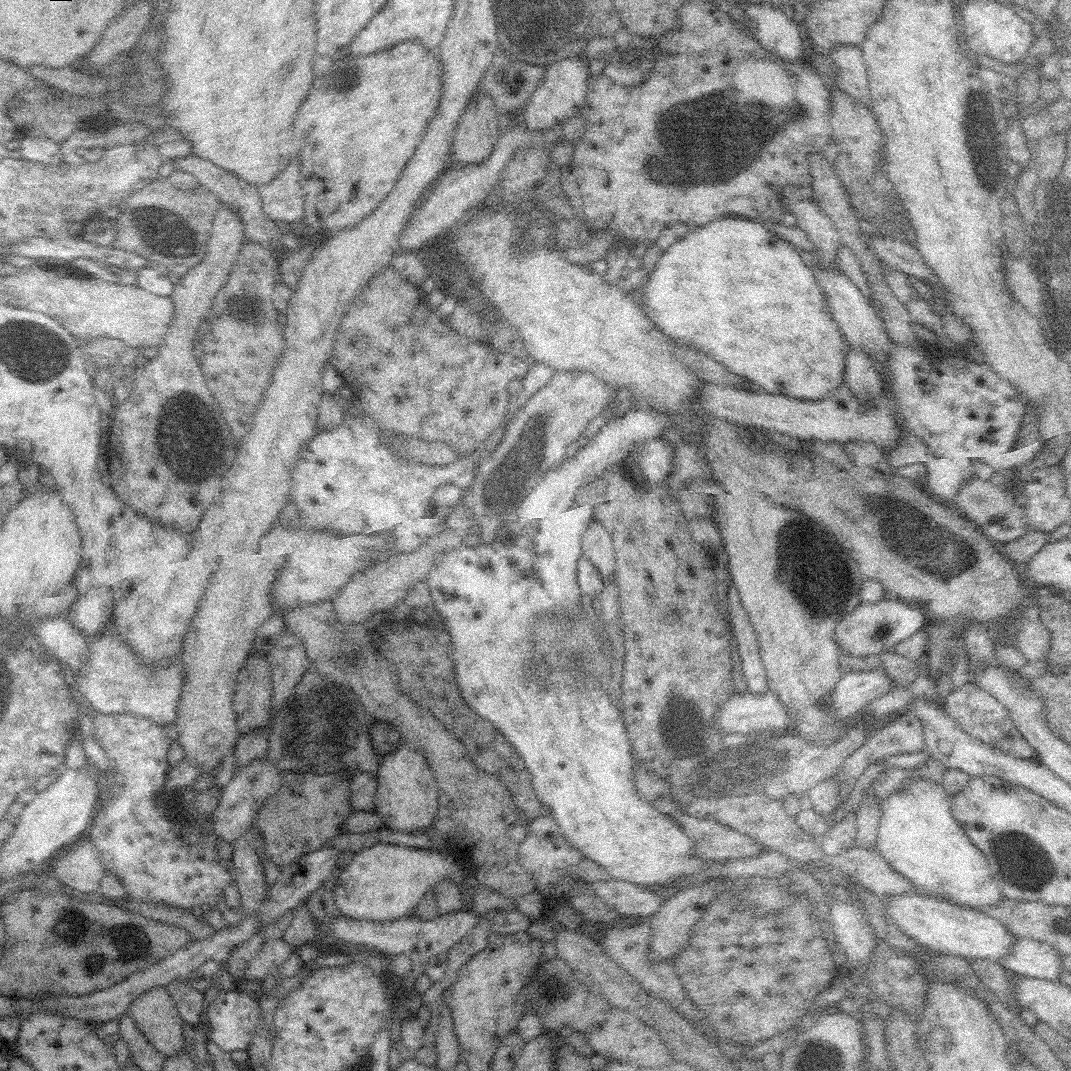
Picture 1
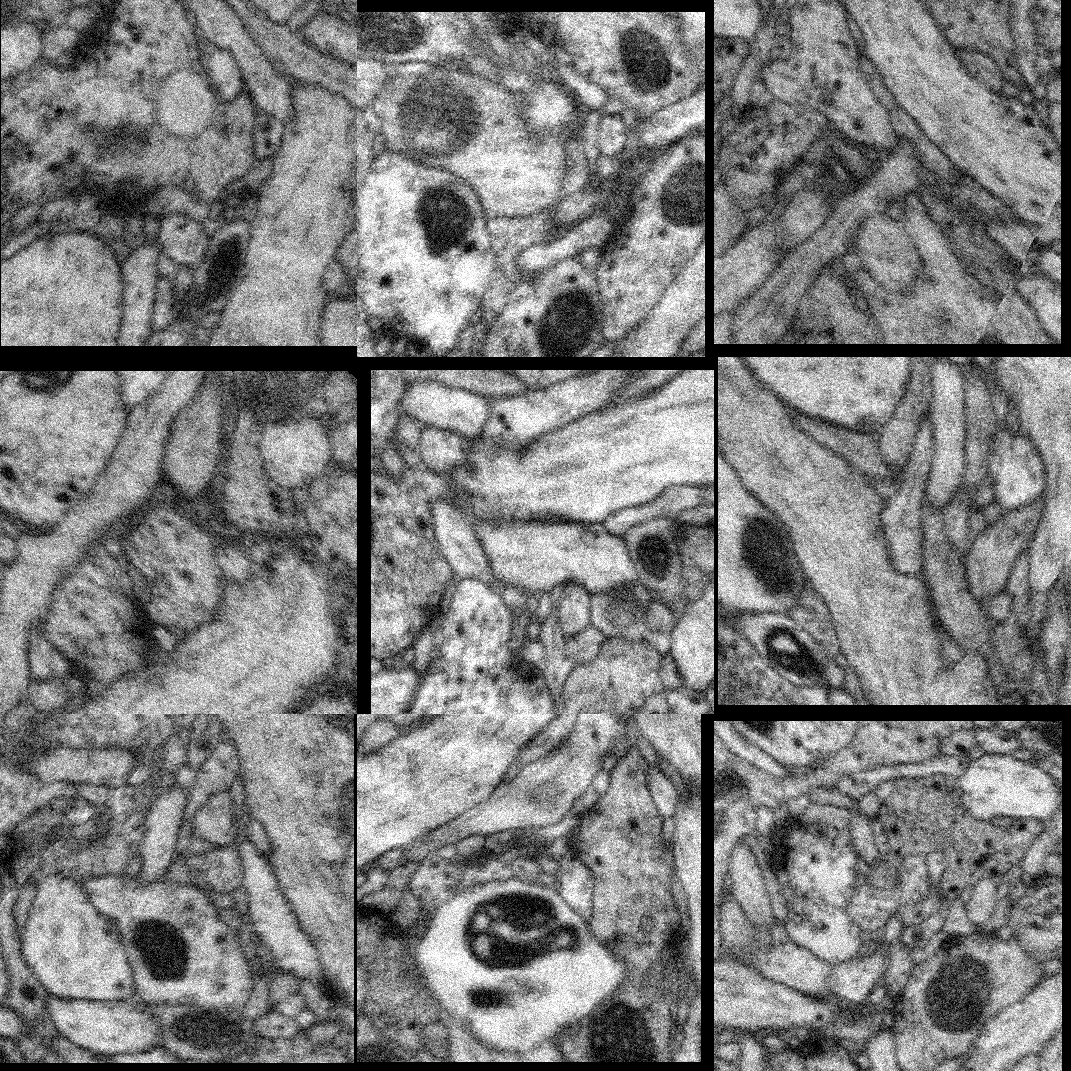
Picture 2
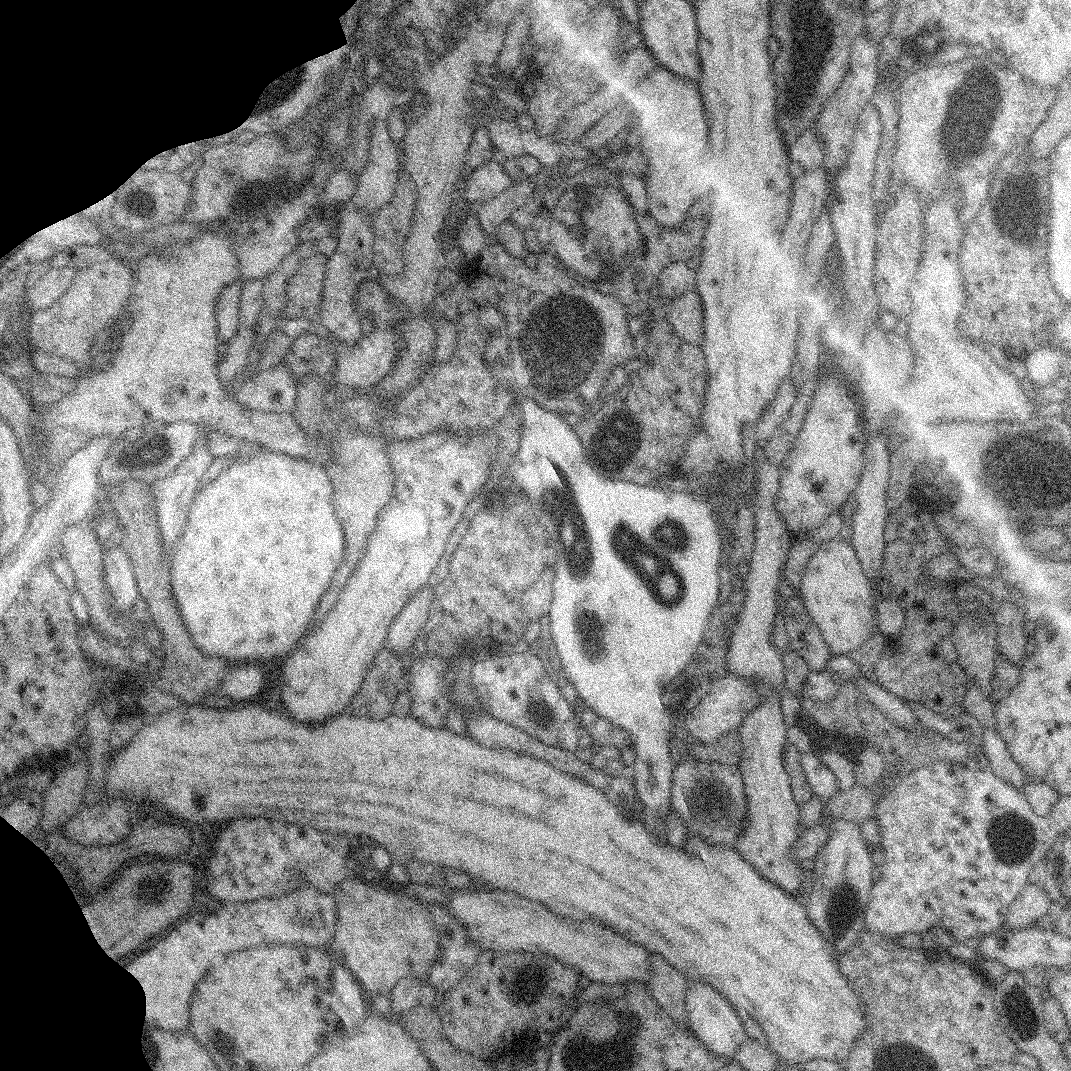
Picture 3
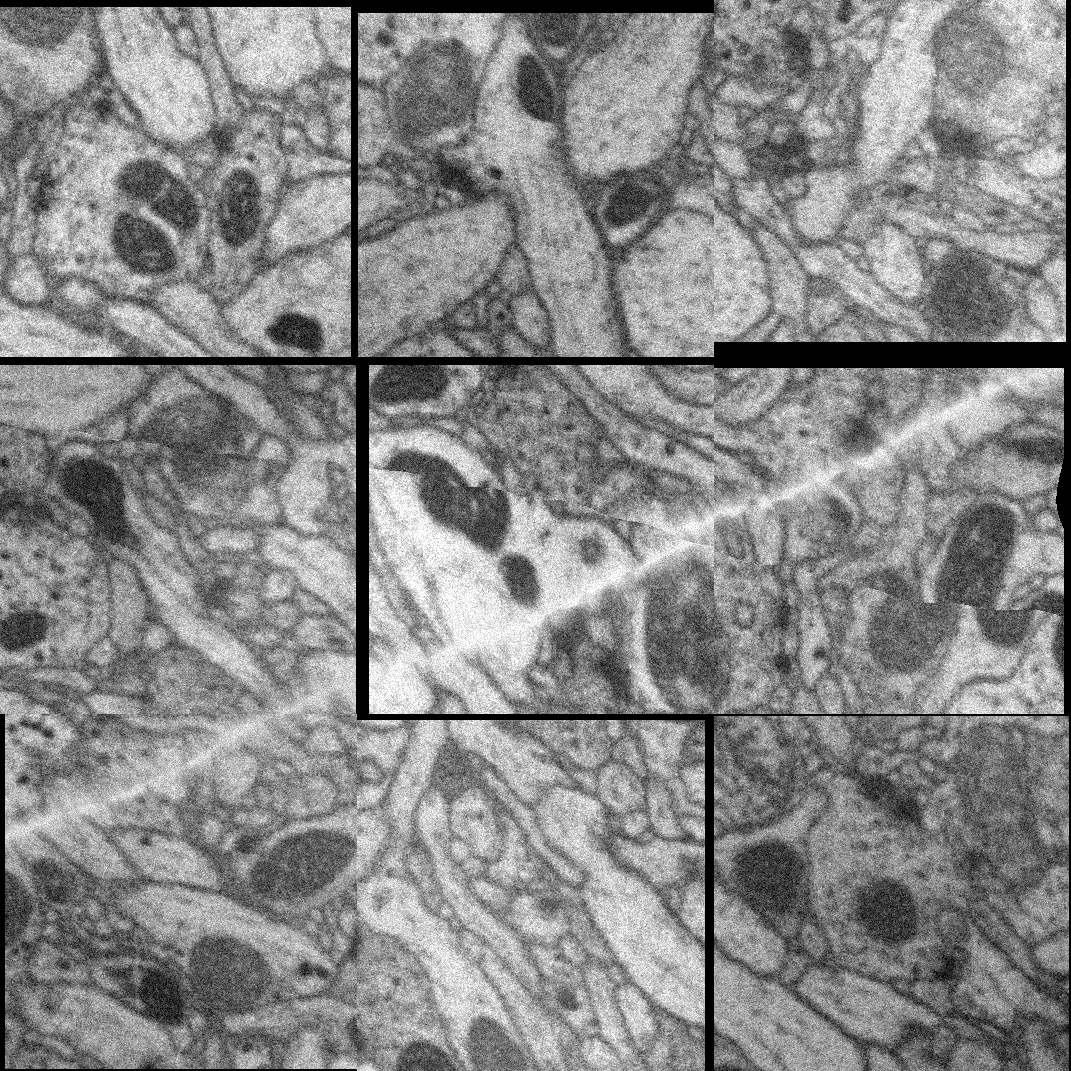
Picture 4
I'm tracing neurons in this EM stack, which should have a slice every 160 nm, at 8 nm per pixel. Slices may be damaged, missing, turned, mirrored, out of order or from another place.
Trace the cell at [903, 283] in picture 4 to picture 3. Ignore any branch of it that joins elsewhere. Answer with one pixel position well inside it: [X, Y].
[73, 493]

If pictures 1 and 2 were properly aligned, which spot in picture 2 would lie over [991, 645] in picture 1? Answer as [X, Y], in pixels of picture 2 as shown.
[258, 739]

